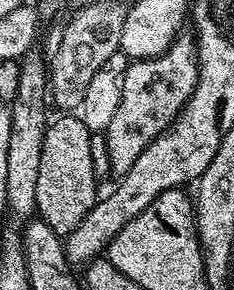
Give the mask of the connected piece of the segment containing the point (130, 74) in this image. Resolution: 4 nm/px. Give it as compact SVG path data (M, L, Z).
M179 35L159 57L132 60L123 73L123 82L119 85L119 102L107 121L107 165L115 172L116 178L121 178L133 167L137 155L149 147L155 137L160 137L164 131L175 122L185 103L193 95L197 75L199 74L199 59L195 52L195 42L190 36Z

